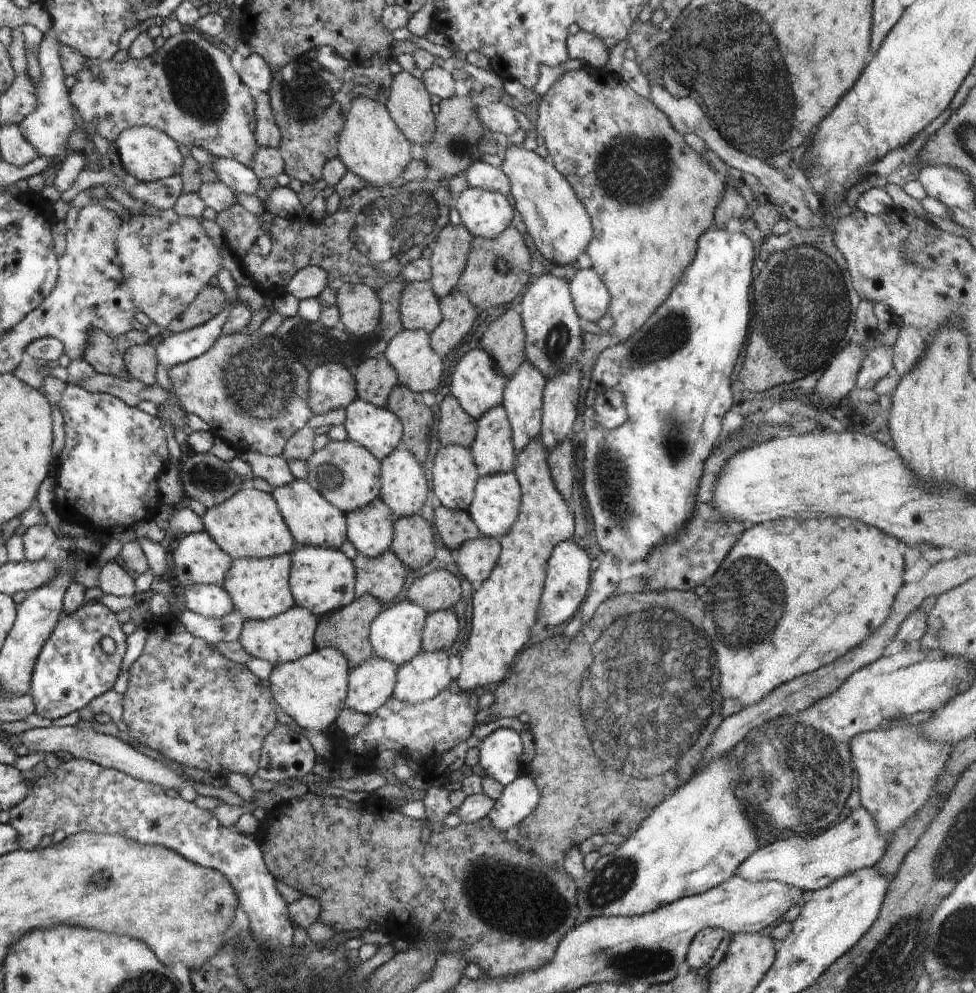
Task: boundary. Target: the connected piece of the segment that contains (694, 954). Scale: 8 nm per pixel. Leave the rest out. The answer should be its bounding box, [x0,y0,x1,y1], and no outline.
[686,927,724,971]

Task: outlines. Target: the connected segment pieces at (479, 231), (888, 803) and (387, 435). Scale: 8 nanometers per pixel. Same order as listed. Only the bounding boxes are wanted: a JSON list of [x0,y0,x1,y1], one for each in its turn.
[[455,186,514,239],[850,725,952,838],[343,398,402,462]]

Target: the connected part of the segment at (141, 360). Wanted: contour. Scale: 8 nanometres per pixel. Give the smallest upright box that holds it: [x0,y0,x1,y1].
[124,342,158,386]

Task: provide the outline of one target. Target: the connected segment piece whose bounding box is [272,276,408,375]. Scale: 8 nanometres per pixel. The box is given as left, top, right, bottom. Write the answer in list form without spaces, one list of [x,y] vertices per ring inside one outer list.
[[[396,276],[396,278],[388,280],[382,288],[376,290],[376,296],[380,300],[381,322],[376,330],[366,337],[356,337],[354,334],[344,331],[342,327],[326,328],[320,322],[308,322],[308,320],[304,320],[298,315],[282,318],[281,326],[276,332],[272,333],[272,336],[276,336],[280,340],[280,344],[284,348],[288,348],[296,356],[296,360],[300,360],[300,364],[304,364],[304,368],[335,362],[346,366],[354,375],[356,368],[363,360],[383,355],[388,342],[403,329],[399,308],[400,296],[402,296],[402,290],[404,290],[406,284],[408,284],[408,281],[401,281]]]

